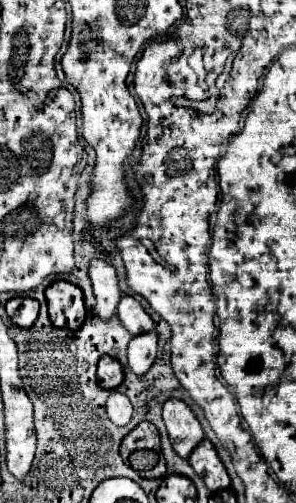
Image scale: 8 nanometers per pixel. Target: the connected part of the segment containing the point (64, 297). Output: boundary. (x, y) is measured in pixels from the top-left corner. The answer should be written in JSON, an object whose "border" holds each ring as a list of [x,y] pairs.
{"border":[[[55,281],[45,291],[49,317],[55,327],[67,327],[77,331],[85,321],[83,291],[67,281]]]}

